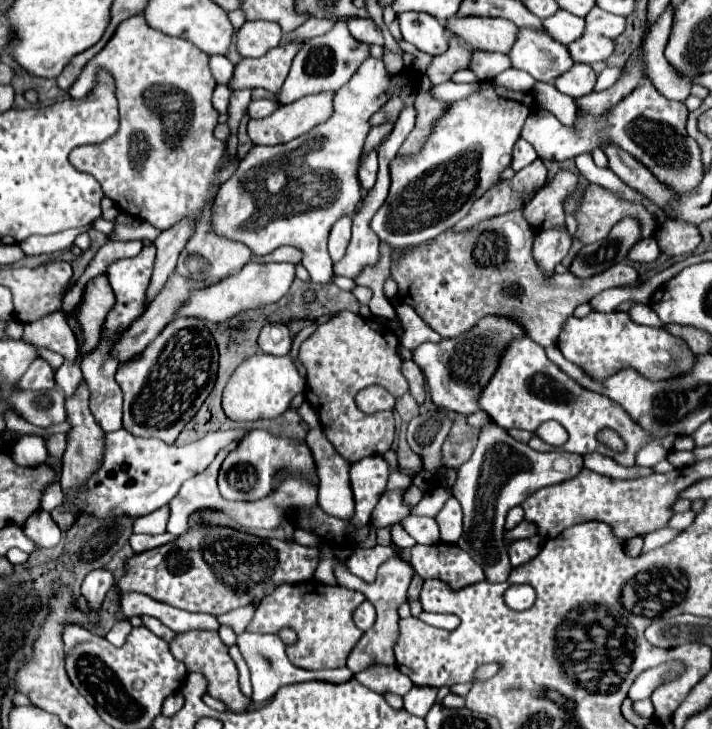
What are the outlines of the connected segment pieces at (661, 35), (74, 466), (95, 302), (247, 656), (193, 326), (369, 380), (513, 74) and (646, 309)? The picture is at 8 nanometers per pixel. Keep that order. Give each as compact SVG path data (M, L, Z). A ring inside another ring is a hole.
M672 5L666 13L652 25L650 35L644 43L644 61L646 61L646 77L652 79L654 87L666 97L674 101L684 101L690 95L690 79L682 77L664 57L664 47L668 43L672 29Z
M86 381L78 385L74 395L66 397L66 423L70 423L70 431L66 433L66 451L62 457L62 489L68 491L70 487L78 487L82 481L86 481L86 475L92 475L98 469L100 455L102 455L102 429L94 423L94 417L90 413L90 391Z
M106 275L94 277L88 283L84 299L76 313L76 321L82 331L82 341L78 345L80 357L86 357L88 353L92 353L94 345L98 345L100 323L104 323L104 317L112 305L114 305L114 295L106 281Z
M242 633L236 641L248 669L252 675L252 699L258 701L266 701L268 697L272 697L280 687L284 685L292 685L292 683L304 683L304 681L326 681L326 683L346 683L351 679L353 673L347 667L340 669L326 669L320 671L309 671L300 669L296 665L290 663L290 659L286 657L286 647L284 643L278 639L278 635L266 635L266 633Z
M174 319L134 359L116 371L124 393L124 429L136 437L176 441L184 425L210 395L218 369L216 343L200 319Z
M342 311L330 321L316 327L316 331L300 345L298 359L306 367L306 401L320 413L320 423L334 445L334 449L348 461L356 463L364 457L384 455L394 441L394 413L380 411L364 415L354 405L358 389L368 385L382 385L394 397L408 391L402 375L402 357L398 355L400 339L382 321L364 319L362 315Z
M506 69L504 73L500 73L494 83L498 85L504 85L508 89L514 89L514 91L530 91L534 85L536 85L536 79L532 79L528 73L524 71L518 71L518 69Z
M638 303L630 309L630 315L636 323L642 325L652 325L652 327L662 327L662 321L658 319L658 315L652 311L652 307L648 303Z

